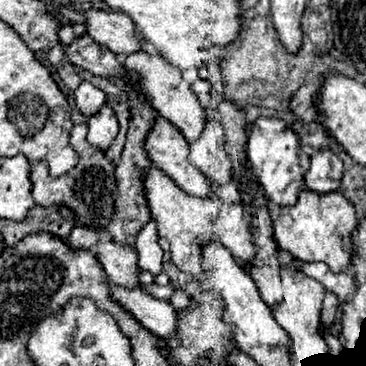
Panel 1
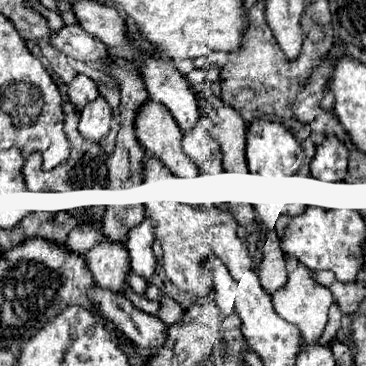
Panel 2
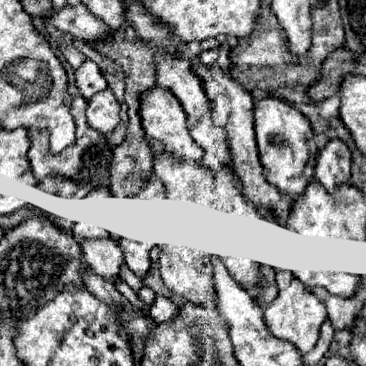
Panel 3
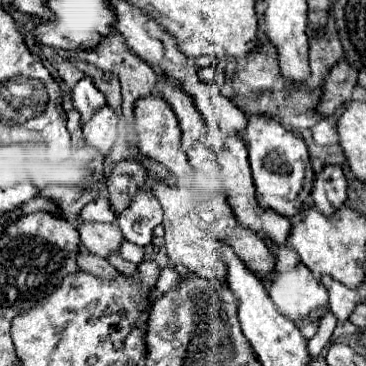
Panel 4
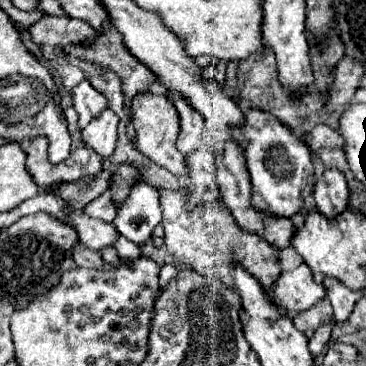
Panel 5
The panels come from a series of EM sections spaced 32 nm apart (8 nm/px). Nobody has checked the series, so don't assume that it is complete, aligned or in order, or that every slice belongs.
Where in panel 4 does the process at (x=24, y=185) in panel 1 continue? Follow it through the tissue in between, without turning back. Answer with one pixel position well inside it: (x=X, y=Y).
(x=3, y=184)

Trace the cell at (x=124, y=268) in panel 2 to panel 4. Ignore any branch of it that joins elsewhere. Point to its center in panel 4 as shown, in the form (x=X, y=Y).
(x=101, y=239)

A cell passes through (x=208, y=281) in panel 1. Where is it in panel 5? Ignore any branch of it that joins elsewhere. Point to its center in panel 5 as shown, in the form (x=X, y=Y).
(x=284, y=352)

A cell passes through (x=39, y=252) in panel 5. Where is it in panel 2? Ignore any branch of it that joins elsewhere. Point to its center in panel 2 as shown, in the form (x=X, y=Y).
(x=29, y=285)

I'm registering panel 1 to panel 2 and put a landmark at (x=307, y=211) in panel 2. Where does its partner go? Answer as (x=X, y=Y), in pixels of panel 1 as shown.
(x=301, y=200)

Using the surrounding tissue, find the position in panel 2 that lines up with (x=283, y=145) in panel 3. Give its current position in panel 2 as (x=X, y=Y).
(x=274, y=165)

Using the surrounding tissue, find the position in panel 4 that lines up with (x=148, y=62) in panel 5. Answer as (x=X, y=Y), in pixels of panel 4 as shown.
(x=148, y=62)

